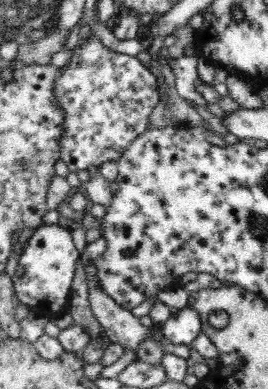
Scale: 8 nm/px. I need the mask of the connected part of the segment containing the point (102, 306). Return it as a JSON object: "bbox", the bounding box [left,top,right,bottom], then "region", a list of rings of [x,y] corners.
{"bbox":[79,254,192,360],"region":[[[84,254],[80,255],[79,258],[84,261],[86,285],[88,285],[88,304],[90,304],[94,317],[100,322],[102,329],[112,342],[114,349],[130,347],[130,349],[136,351],[138,342],[152,334],[152,336],[158,340],[158,344],[162,344],[162,349],[165,353],[170,352],[174,355],[183,357],[184,360],[188,360],[189,357],[191,357],[192,347],[190,345],[172,345],[171,343],[165,343],[165,341],[163,341],[165,337],[162,337],[162,332],[159,331],[159,328],[149,329],[140,324],[140,322],[138,322],[139,318],[132,315],[132,312],[117,305],[100,285],[100,278],[98,278],[97,275],[96,261],[87,258]]]}

